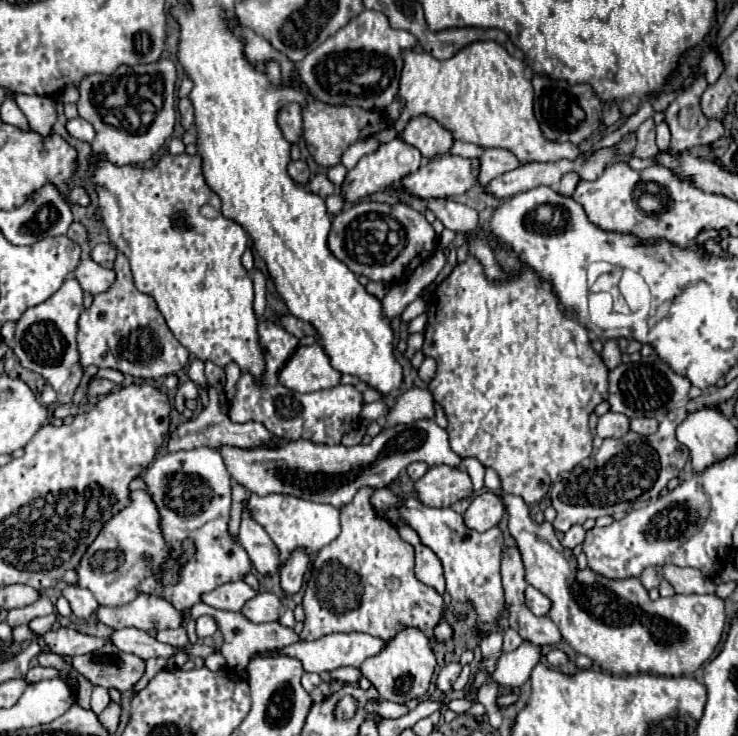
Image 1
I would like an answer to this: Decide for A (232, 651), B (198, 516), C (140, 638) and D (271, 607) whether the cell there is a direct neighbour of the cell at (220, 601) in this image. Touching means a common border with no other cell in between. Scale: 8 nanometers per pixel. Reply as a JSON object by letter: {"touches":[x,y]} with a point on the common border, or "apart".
{"A":{"touches":[220,608]},"B":{"touches":[219,585]},"C":"apart","D":{"touches":[247,601]}}

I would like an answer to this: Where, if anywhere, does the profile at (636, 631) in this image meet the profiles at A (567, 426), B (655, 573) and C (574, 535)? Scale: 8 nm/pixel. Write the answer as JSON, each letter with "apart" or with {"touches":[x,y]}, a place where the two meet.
{"A":{"touches":[519,496]},"B":{"touches":[642,584]},"C":{"touches":[565,546]}}

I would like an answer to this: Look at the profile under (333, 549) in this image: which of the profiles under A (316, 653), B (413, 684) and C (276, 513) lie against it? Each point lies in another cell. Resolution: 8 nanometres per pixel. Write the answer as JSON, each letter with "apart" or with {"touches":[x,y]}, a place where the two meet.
{"A":{"touches":[343,632]},"B":{"touches":[409,626]},"C":{"touches":[337,535]}}

